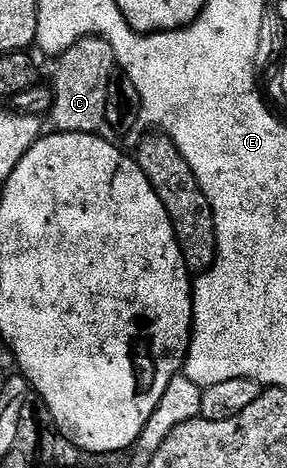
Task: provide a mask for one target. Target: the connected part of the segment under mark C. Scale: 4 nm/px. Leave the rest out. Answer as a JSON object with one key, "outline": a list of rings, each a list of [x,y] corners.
{"outline":[[[85,36],[78,40],[67,52],[57,57],[54,68],[54,105],[48,113],[54,119],[53,127],[59,132],[84,134],[97,133],[106,122],[106,103],[108,86],[116,75],[116,61],[112,46],[100,36]]]}

